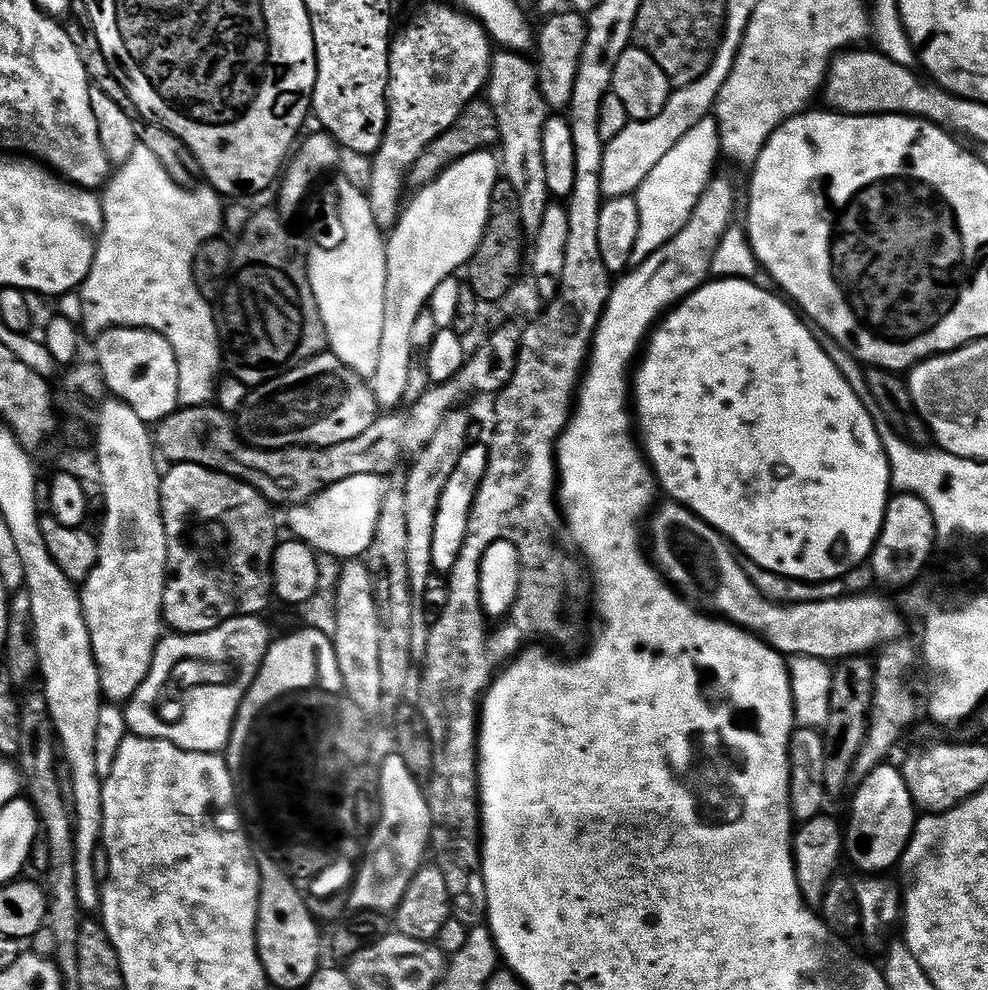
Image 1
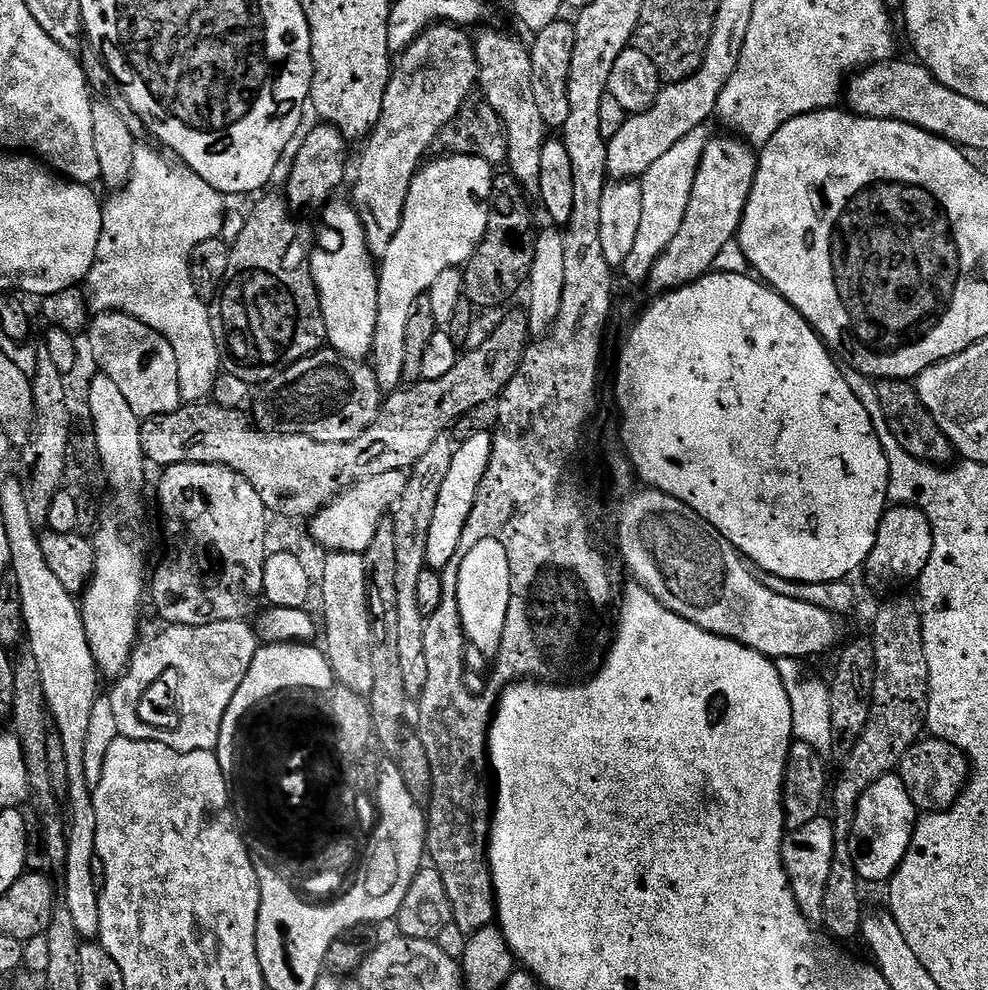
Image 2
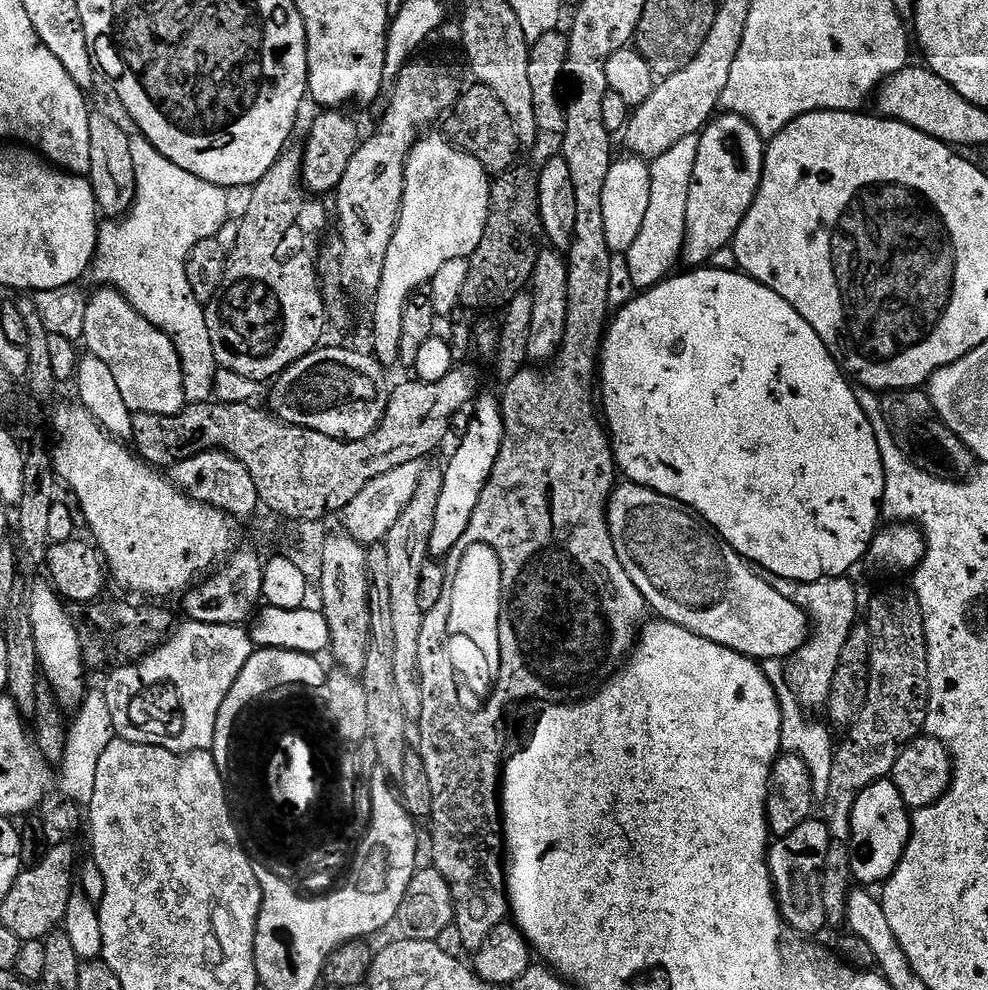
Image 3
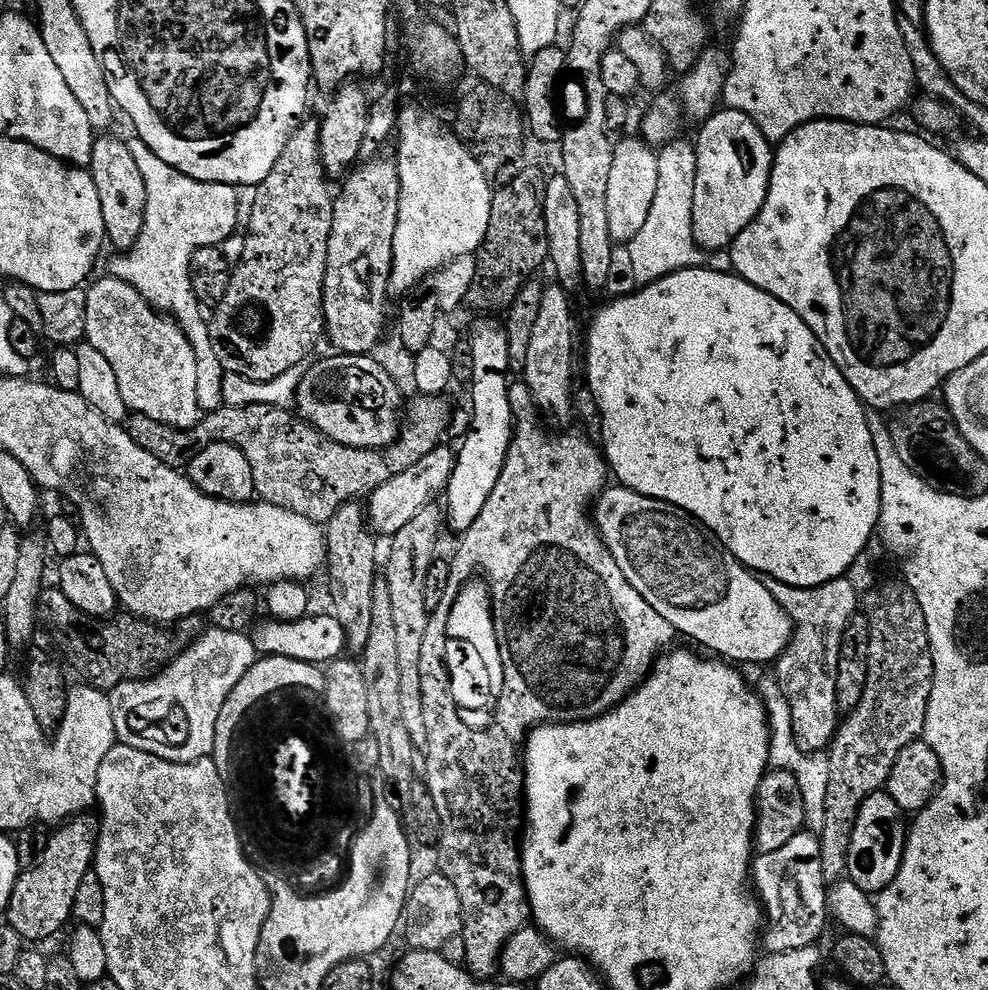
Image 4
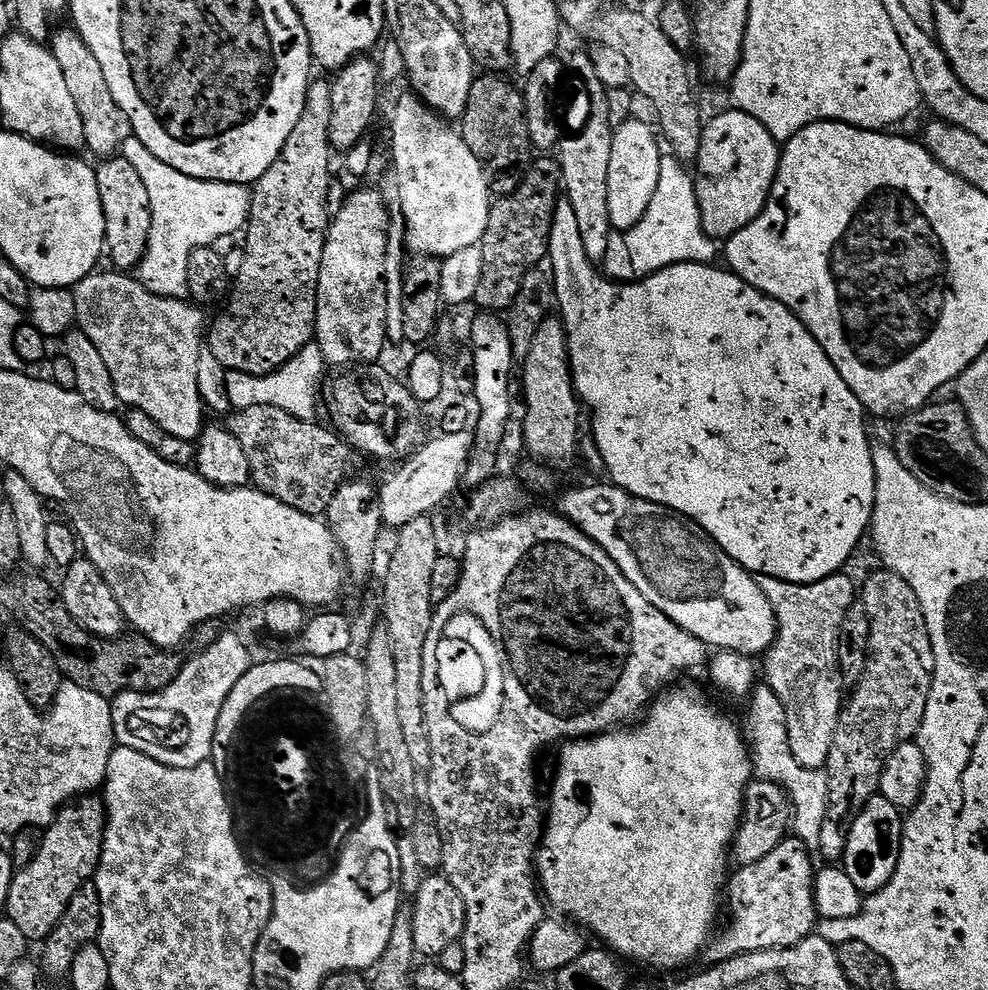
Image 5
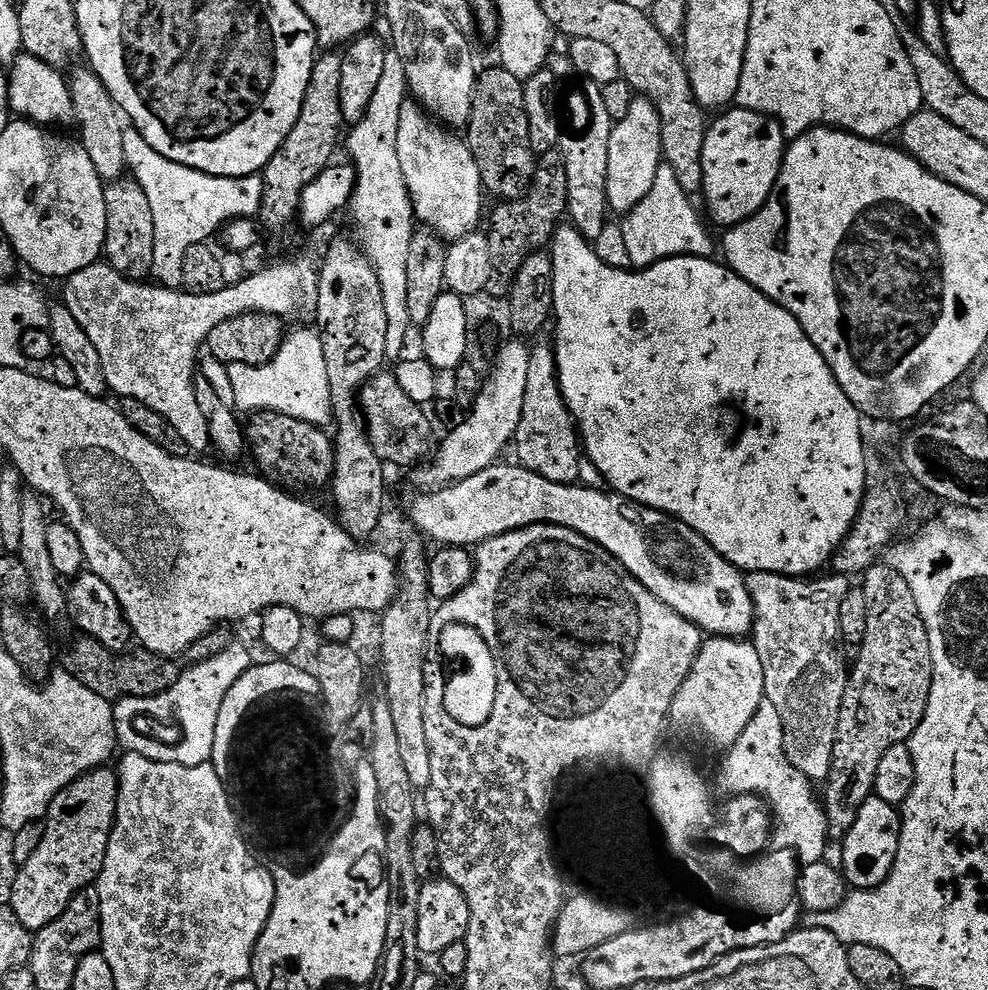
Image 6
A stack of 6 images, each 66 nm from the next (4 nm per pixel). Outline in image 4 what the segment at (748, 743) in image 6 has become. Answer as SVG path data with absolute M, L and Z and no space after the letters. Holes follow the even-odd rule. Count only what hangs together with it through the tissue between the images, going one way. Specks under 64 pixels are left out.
M771 675L762 677L760 684L758 683L758 691L760 697L764 699L770 717L772 729L771 767L786 770L798 778L798 784L802 786L802 796L806 802L806 825L811 831L819 834L826 822L826 786L830 786L830 762L824 752L809 754L801 748L792 728L792 714L788 700L784 697L784 692L775 678Z

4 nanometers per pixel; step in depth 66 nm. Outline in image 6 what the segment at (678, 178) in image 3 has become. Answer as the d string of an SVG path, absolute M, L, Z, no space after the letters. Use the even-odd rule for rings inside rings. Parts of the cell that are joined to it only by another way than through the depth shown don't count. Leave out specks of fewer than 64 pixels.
M661 163L654 186L650 186L650 194L646 194L646 198L642 198L642 202L638 202L638 206L634 206L634 210L623 217L620 236L624 239L624 252L629 260L627 263L639 270L672 256L711 257L712 236L704 229L692 204L695 204L693 197L682 190L682 182L678 182L672 167Z

